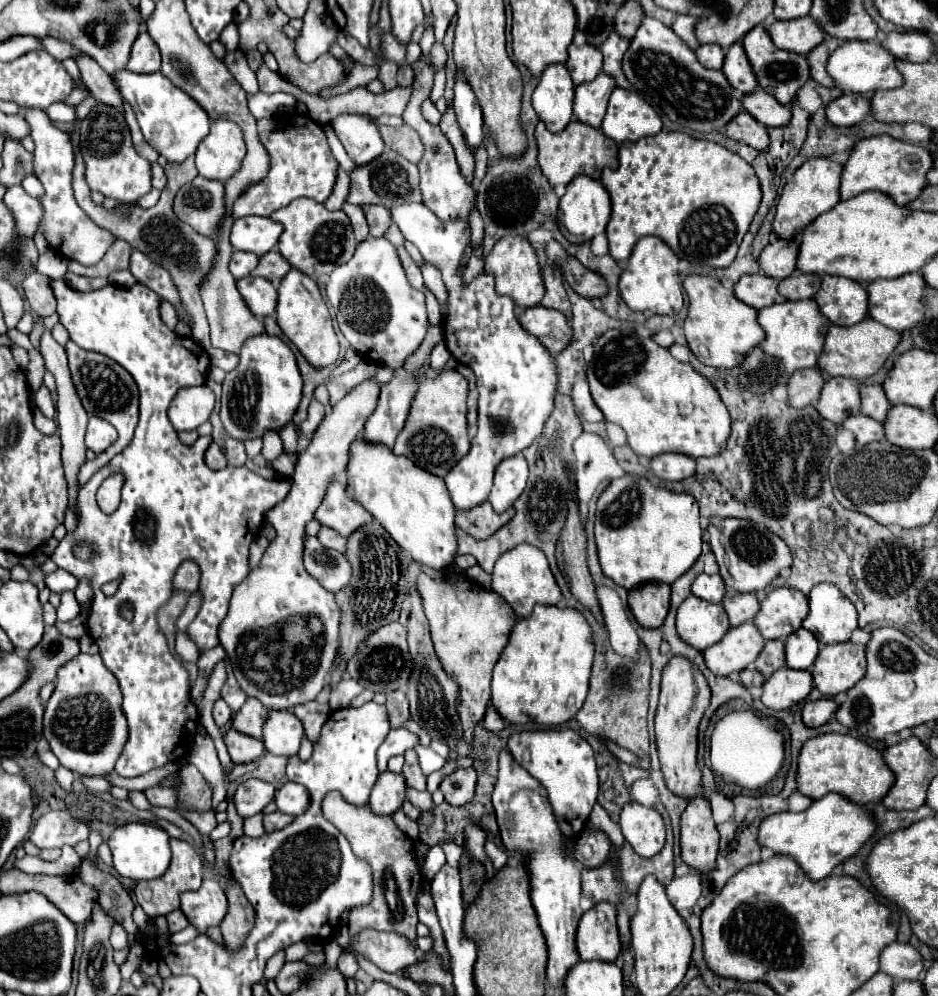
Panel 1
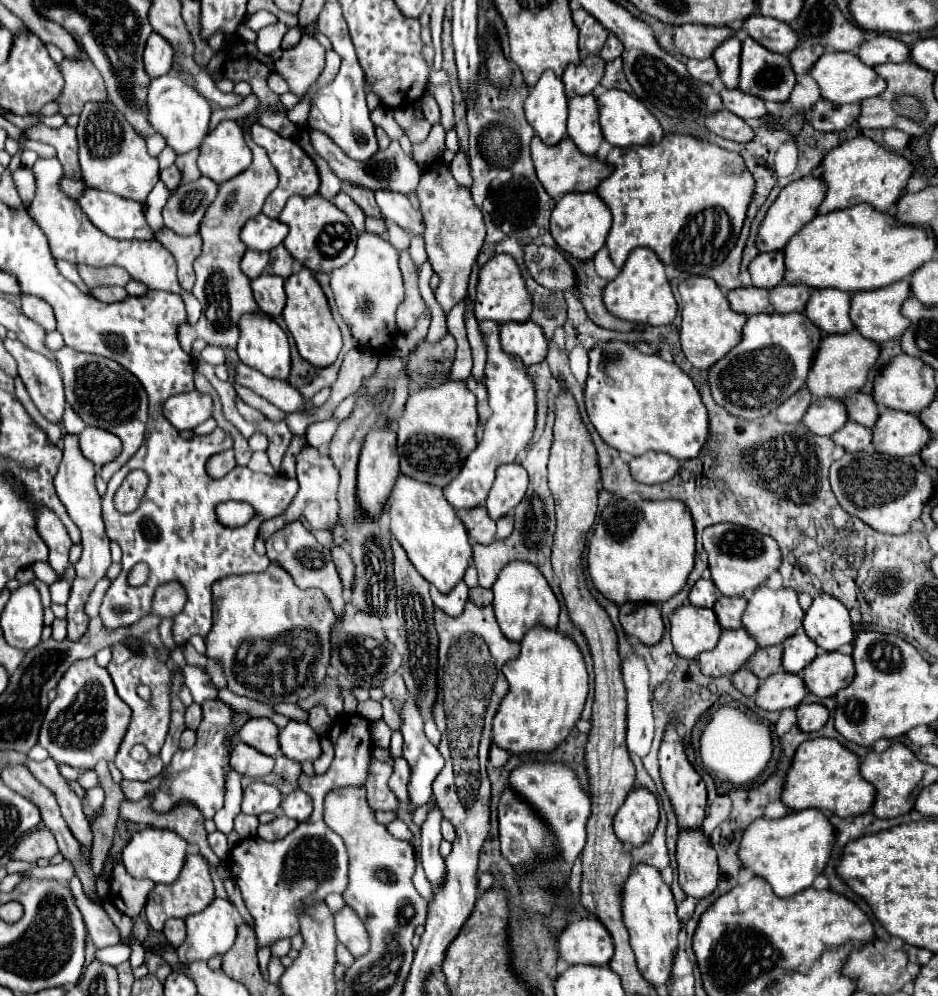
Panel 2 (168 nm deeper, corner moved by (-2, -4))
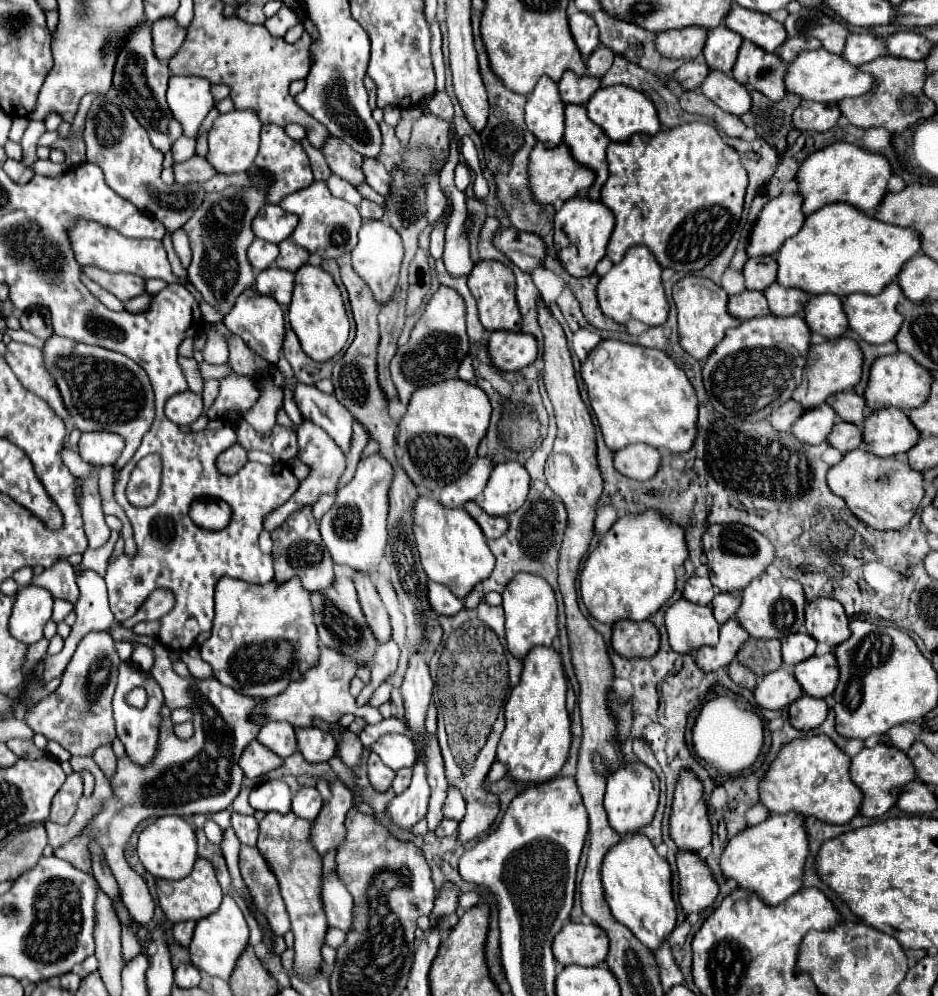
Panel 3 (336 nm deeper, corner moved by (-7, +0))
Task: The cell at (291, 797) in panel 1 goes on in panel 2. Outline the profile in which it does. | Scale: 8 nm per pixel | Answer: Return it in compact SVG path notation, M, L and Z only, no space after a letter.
M293 790L289 796L283 798L281 802L281 812L297 822L303 822L311 816L313 812L313 802L309 798L309 794L305 794L303 790Z

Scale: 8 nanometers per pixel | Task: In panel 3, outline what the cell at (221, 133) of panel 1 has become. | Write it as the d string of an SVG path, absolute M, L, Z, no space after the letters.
M232 110L228 114L220 114L208 132L208 146L210 148L208 148L206 160L220 174L248 172L254 166L254 158L258 154L260 126L262 126L262 122L258 120L258 116L248 110Z

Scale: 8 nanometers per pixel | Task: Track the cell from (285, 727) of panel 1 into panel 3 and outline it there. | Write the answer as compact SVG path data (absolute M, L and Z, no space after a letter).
M296 728L298 750L308 762L328 762L336 752L336 740L332 734L320 728Z

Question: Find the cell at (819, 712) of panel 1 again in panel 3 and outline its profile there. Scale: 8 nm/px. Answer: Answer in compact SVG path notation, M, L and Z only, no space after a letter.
M802 696L796 702L792 702L790 710L790 724L798 730L812 730L820 726L826 720L828 706L822 698L812 698L812 696Z

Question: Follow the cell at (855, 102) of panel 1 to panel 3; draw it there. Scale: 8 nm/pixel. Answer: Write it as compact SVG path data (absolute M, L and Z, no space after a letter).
M802 100L800 106L794 110L794 126L798 130L810 130L810 132L826 132L842 116L842 110L838 110L838 104L818 104L810 100Z

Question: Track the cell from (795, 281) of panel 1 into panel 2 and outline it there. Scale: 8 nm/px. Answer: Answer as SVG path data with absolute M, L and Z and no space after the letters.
M781 282L769 292L769 302L773 304L775 312L789 314L789 312L801 312L805 310L805 304L811 296L811 288L805 284L787 284Z

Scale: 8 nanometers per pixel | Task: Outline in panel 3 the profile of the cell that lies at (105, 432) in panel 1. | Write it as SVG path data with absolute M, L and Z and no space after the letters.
M84 432L80 438L80 456L92 466L114 464L124 450L124 438L112 432Z

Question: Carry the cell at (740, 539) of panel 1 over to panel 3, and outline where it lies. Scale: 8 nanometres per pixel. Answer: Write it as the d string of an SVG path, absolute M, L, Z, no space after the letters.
M744 524L710 526L702 538L702 546L704 546L704 554L708 558L706 564L712 570L710 580L721 592L742 592L742 588L746 588L752 580L760 578L764 574L764 570L776 558L776 550L770 544L770 540L764 534L760 534L754 528L744 526Z

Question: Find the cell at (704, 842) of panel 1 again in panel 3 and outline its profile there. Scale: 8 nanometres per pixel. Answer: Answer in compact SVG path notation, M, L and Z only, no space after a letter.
M694 850L678 852L678 874L680 874L680 904L686 914L702 912L718 896L718 882L710 872L708 864Z

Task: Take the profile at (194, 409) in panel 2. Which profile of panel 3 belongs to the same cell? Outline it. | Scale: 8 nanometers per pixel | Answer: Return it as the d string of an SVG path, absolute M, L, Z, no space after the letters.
M190 390L174 394L168 402L166 402L166 416L174 422L174 424L192 424L200 418L200 414L204 412L204 402L200 394L194 394Z

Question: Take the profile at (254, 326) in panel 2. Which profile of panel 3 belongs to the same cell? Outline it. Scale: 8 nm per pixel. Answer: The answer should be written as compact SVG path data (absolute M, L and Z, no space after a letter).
M254 288L244 290L238 296L238 302L234 304L234 308L230 310L230 314L224 318L224 324L232 330L232 334L240 336L246 346L258 354L262 360L276 364L282 358L282 344L284 344L284 312L278 306L278 302L274 302L274 298L258 294Z

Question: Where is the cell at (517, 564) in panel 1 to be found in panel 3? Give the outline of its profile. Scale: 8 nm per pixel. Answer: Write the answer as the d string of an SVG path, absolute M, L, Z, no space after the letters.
M518 572L502 592L502 598L506 614L506 644L516 658L524 658L534 646L552 644L558 634L558 604L552 586L542 576Z

